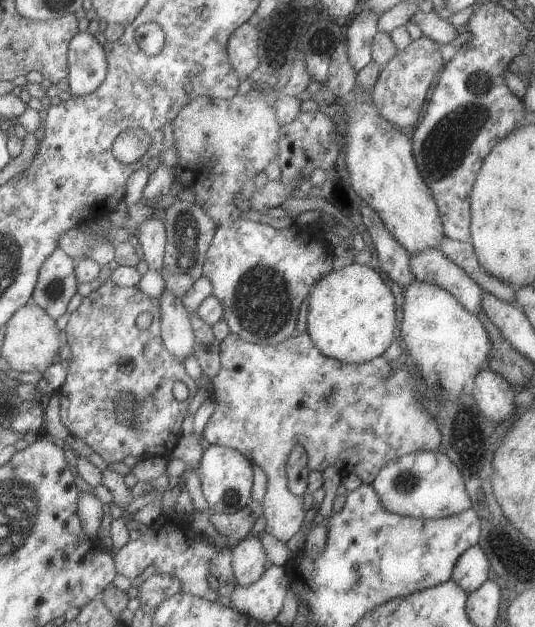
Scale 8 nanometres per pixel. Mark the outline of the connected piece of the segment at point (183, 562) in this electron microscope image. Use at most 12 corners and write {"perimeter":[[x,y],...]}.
{"perimeter":[[178,514],[115,557],[132,580],[152,565],[178,578],[182,593],[215,602],[208,587],[236,584],[232,547],[216,551]]}

